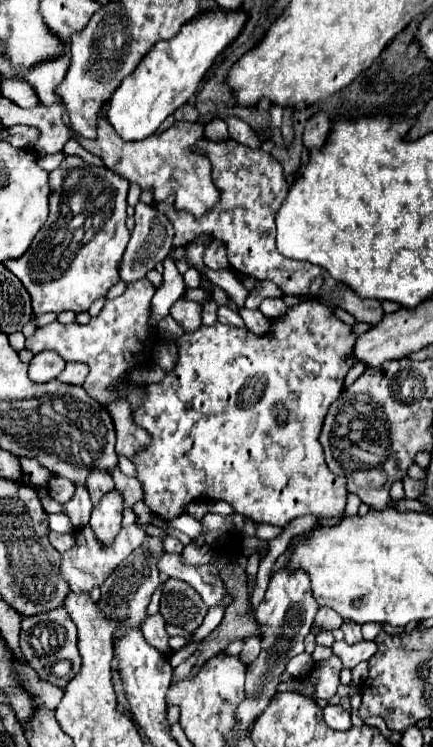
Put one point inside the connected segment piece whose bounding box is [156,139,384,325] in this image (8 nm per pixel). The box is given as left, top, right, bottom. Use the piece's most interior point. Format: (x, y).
(253, 186)

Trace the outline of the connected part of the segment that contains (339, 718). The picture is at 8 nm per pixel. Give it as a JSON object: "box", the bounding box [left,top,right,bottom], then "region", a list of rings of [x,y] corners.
{"box":[324,705,352,731],"region":[[[328,705],[324,711],[324,721],[328,723],[330,729],[338,729],[338,731],[344,731],[344,729],[350,729],[352,727],[352,721],[350,721],[350,711],[342,709],[342,705]]]}

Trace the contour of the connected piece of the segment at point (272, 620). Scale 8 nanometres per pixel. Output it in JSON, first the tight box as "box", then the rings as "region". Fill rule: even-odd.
{"box":[238,567,320,731],"region":[[[282,567],[270,577],[266,597],[254,611],[256,621],[260,623],[262,651],[258,659],[254,659],[248,665],[248,671],[246,671],[246,699],[242,701],[242,705],[238,705],[238,721],[242,731],[250,731],[250,725],[254,723],[254,719],[266,709],[270,699],[276,695],[278,677],[284,671],[284,665],[294,655],[304,653],[304,637],[312,631],[318,609],[320,607],[314,601],[314,595],[310,589],[310,577],[306,571],[288,571],[286,567]]]}

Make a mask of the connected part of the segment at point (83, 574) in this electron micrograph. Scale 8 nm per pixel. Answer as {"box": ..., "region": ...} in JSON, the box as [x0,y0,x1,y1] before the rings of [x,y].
{"box":[62,525,146,593],"region":[[[128,525],[128,527],[122,527],[118,537],[114,539],[112,547],[102,547],[92,529],[86,527],[86,529],[78,529],[76,531],[76,545],[62,553],[62,577],[70,583],[70,589],[74,593],[80,593],[80,591],[90,591],[92,587],[100,587],[102,581],[116,569],[118,563],[122,563],[138,545],[142,545],[142,541],[146,539],[146,531],[138,525]]]}

